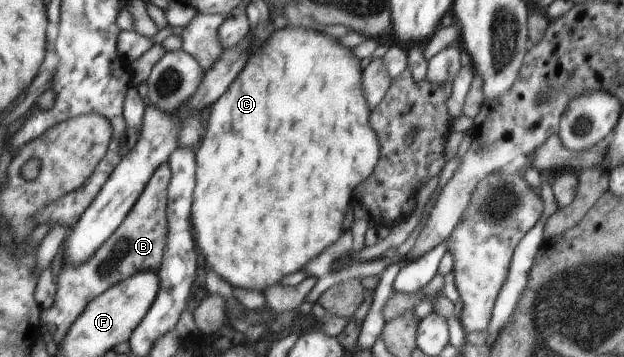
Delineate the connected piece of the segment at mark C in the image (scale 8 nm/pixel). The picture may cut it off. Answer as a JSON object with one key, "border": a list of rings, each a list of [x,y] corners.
{"border":[[[275,26],[269,37],[254,51],[228,88],[208,108],[205,115],[205,135],[196,151],[197,185],[194,193],[192,222],[196,231],[198,247],[204,254],[205,263],[219,275],[225,277],[233,287],[263,287],[277,283],[283,275],[301,270],[304,263],[321,253],[339,237],[339,225],[345,205],[351,197],[351,189],[357,188],[367,179],[378,160],[379,142],[369,121],[369,111],[361,91],[361,69],[359,61],[347,47],[341,47],[333,37],[305,29],[303,26]]]}

